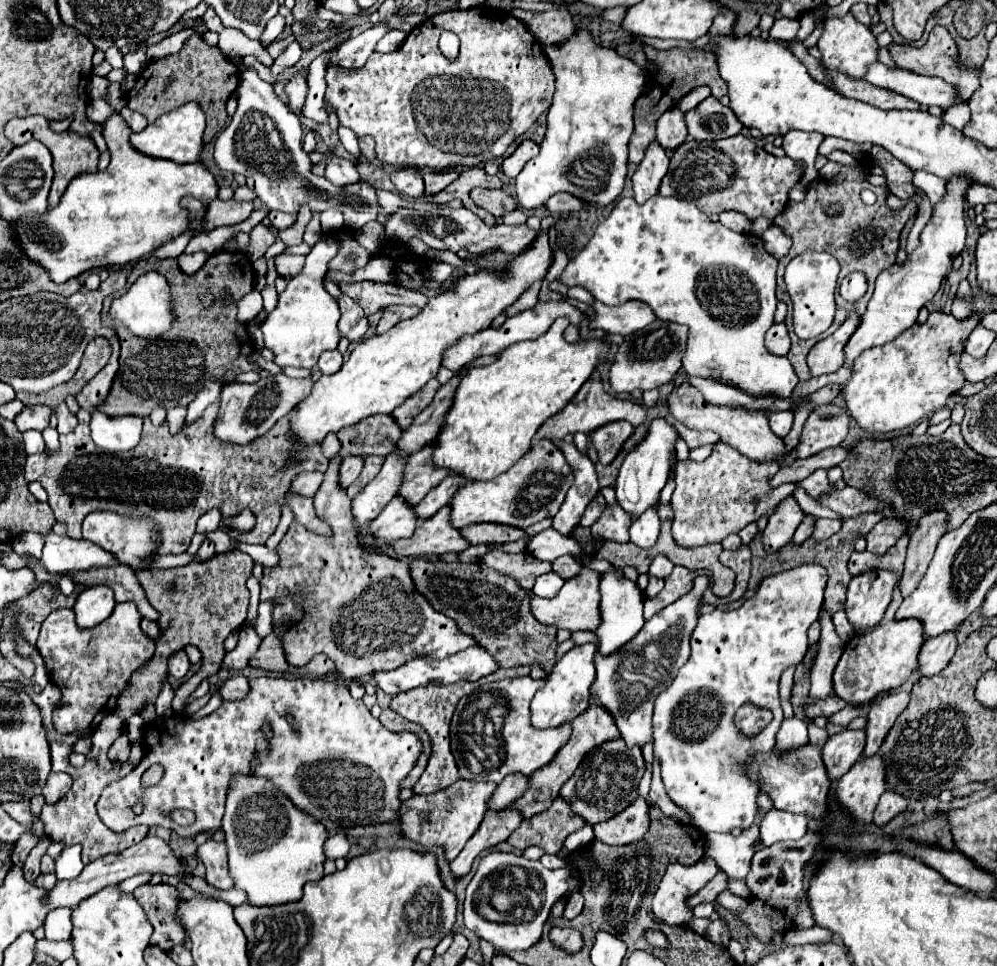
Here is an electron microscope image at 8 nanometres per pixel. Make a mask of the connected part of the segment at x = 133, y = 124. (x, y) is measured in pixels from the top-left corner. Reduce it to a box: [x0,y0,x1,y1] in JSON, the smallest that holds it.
[121,108,147,133]

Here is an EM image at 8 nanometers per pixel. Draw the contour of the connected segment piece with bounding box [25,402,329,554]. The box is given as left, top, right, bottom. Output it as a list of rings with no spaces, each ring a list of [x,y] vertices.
[[[219,402],[211,404],[201,418],[197,418],[189,428],[185,428],[179,434],[171,434],[169,430],[163,430],[163,426],[153,426],[149,418],[145,418],[141,442],[135,450],[129,452],[117,452],[109,454],[97,448],[91,440],[89,424],[79,424],[71,434],[61,436],[61,450],[55,456],[35,454],[27,458],[25,464],[25,480],[39,480],[43,488],[49,494],[49,506],[55,512],[55,518],[65,522],[69,526],[69,538],[79,538],[79,528],[83,518],[91,510],[109,510],[119,516],[129,518],[151,518],[159,526],[159,548],[157,554],[183,554],[187,546],[191,544],[191,538],[195,534],[195,524],[201,514],[209,512],[211,508],[219,508],[223,518],[235,518],[243,508],[249,508],[257,522],[251,530],[241,534],[241,542],[245,544],[265,544],[267,538],[275,532],[279,524],[279,496],[283,496],[297,474],[307,470],[319,470],[325,472],[329,466],[329,460],[321,452],[321,444],[301,444],[293,436],[291,430],[291,412],[283,416],[267,434],[253,440],[251,444],[237,446],[237,444],[225,444],[219,442],[213,436],[213,422],[217,418],[217,406]]]

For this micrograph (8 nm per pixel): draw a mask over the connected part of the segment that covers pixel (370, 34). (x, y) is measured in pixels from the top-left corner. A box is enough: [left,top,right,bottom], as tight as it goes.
[327,24,389,69]

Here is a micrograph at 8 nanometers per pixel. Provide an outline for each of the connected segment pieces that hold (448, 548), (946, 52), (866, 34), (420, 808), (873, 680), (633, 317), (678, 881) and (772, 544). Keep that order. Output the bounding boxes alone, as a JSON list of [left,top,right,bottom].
[[393,506,471,558],[887,26,981,100],[817,14,879,78],[399,780,497,860],[833,620,925,704],[591,300,655,336],[653,856,717,926],[765,496,805,552]]

